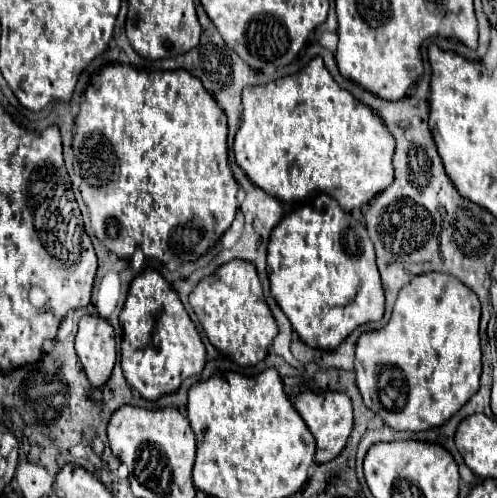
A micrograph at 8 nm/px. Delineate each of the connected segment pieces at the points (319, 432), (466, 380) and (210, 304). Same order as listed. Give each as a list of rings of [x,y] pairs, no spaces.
[[[303,392],[295,400],[295,410],[301,414],[305,424],[309,426],[311,434],[317,440],[317,462],[329,462],[341,454],[347,444],[347,438],[353,430],[353,406],[347,394],[343,392]]]
[[[429,272],[415,276],[401,288],[395,310],[385,328],[365,332],[357,342],[355,374],[363,402],[379,412],[383,422],[393,430],[421,432],[445,424],[479,388],[481,376],[481,304],[477,294],[449,274]]]
[[[231,260],[215,274],[203,278],[189,294],[189,304],[195,310],[209,342],[239,366],[255,366],[261,362],[277,336],[277,324],[265,304],[257,270],[247,260]]]

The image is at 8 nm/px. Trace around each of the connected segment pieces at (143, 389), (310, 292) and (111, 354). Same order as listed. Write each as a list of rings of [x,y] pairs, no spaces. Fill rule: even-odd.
[[[145,268],[131,282],[127,302],[123,306],[123,312],[121,312],[119,320],[121,320],[123,334],[125,334],[123,342],[121,342],[123,374],[125,374],[127,382],[129,382],[129,386],[139,390],[139,394],[145,400],[157,400],[163,394],[173,394],[173,392],[179,390],[179,386],[181,386],[181,382],[185,378],[201,374],[201,370],[205,366],[205,346],[201,342],[201,336],[199,336],[193,320],[189,318],[187,310],[183,308],[179,296],[175,294],[175,290],[165,282],[165,278],[161,274],[157,274],[157,270]]]
[[[327,194],[315,196],[307,206],[287,214],[275,226],[267,248],[267,272],[271,282],[271,296],[285,312],[299,338],[313,348],[335,348],[335,344],[341,344],[357,326],[383,318],[385,294],[375,262],[375,250],[367,230],[361,222],[353,220],[351,214],[343,212],[339,204],[335,204],[335,200],[331,200]]]
[[[85,314],[75,338],[79,364],[93,388],[101,388],[111,378],[115,366],[115,332],[107,320]]]

